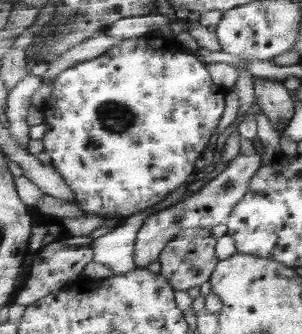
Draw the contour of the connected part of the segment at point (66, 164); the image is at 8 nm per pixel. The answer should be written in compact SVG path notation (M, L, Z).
M145 35L144 37L137 37L133 39L123 39L123 43L117 45L116 47L108 50L108 54L103 54L103 56L99 56L99 58L95 58L94 60L89 60L87 62L79 63L77 66L73 66L69 68L67 71L63 72L59 78L56 79L56 84L51 89L50 98L42 105L43 112L43 123L46 126L46 132L44 134L44 151L50 155L51 164L66 178L66 181L69 183L69 186L76 192L76 200L77 204L87 213L87 214L98 214L99 216L103 216L105 214L119 214L123 219L133 216L138 212L144 211L145 208L151 208L155 206L155 204L159 204L163 202L173 190L177 190L179 186L183 186L185 182L191 180L192 175L196 172L196 164L200 159L202 154L207 150L209 140L211 140L211 136L216 133L218 126L221 124L224 113L226 112L226 92L222 91L219 88L219 85L213 82L213 78L211 78L211 74L209 74L209 68L207 65L203 64L201 60L198 60L195 53L187 54L187 52L183 51L183 48L177 44L174 40L166 39L165 37L160 37L156 35Z

